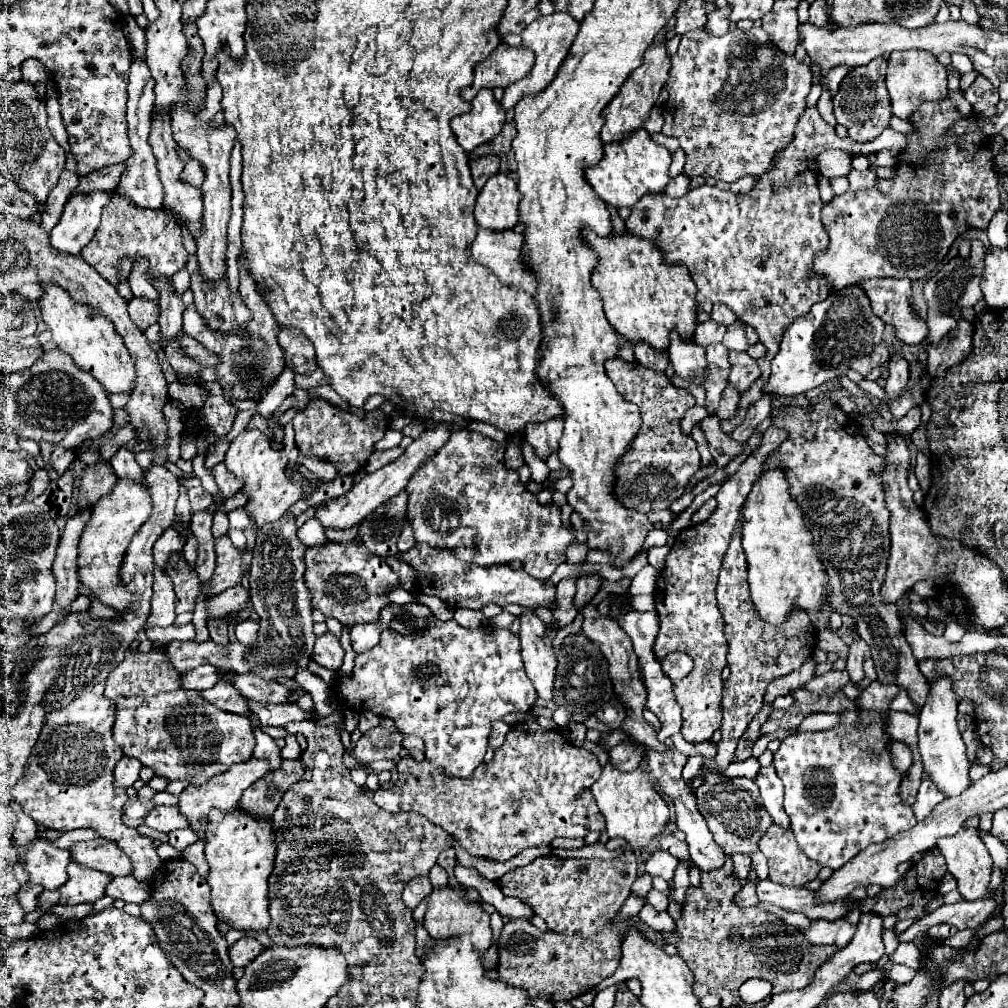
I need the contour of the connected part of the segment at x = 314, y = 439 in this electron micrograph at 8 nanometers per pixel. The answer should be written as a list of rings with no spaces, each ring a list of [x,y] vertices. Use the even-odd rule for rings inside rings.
[[[314,397],[300,413],[296,413],[292,425],[296,431],[296,445],[302,453],[312,453],[330,461],[340,475],[354,475],[366,467],[366,461],[374,451],[374,443],[384,437],[388,429],[388,415],[384,415],[382,409],[374,409],[360,417]]]

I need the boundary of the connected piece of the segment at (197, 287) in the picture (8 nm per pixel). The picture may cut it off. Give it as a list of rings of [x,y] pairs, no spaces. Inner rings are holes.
[[[196,271],[192,273],[190,287],[194,291],[194,305],[210,329],[240,335],[244,325],[250,321],[250,309],[238,293],[230,293],[226,275],[220,281],[208,283],[202,279],[200,271]]]

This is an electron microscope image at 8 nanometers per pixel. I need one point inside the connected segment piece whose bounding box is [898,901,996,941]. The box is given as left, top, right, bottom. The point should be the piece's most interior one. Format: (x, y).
(963, 915)

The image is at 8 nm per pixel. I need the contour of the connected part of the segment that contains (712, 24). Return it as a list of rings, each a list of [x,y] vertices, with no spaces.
[[[724,7],[724,9],[714,9],[712,13],[708,13],[708,23],[706,23],[706,29],[710,29],[710,35],[714,37],[722,37],[722,33],[728,31],[730,27],[730,7]]]

